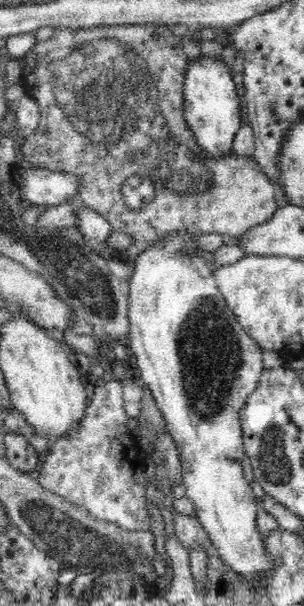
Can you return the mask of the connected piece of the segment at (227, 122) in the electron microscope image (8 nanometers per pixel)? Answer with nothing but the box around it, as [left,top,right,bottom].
[184,54,243,159]

